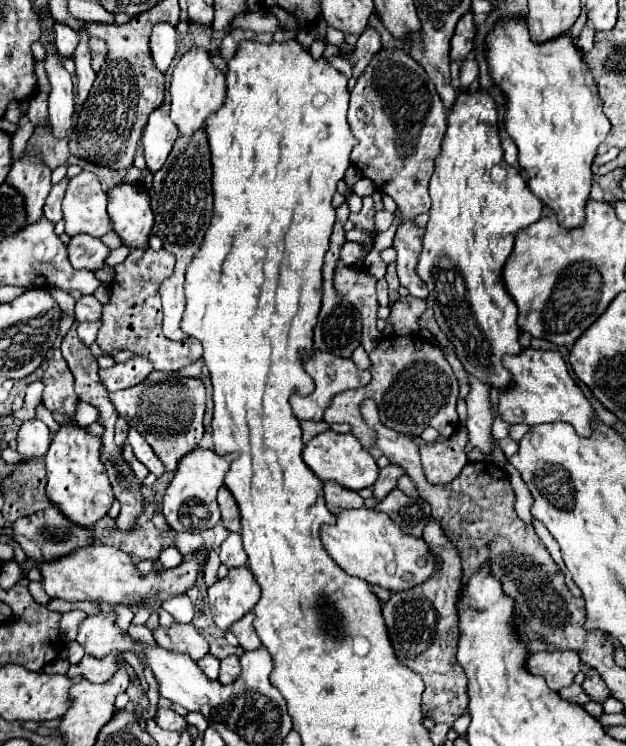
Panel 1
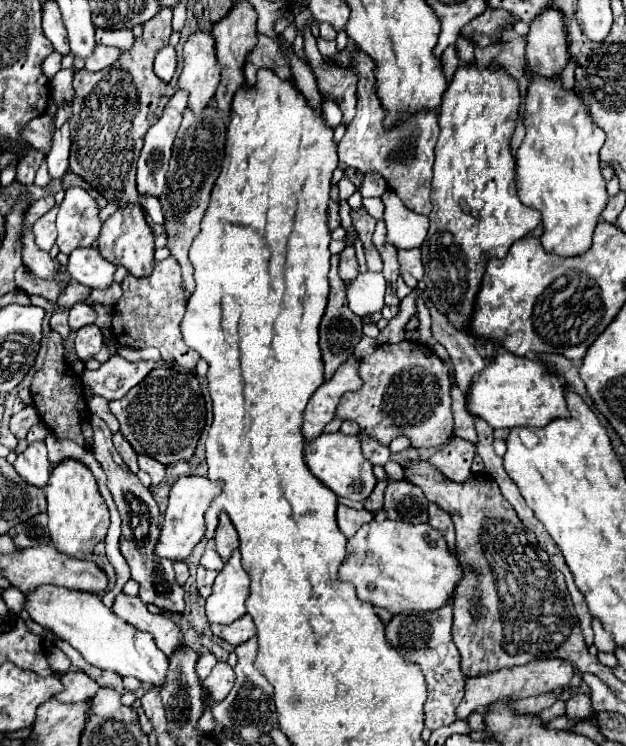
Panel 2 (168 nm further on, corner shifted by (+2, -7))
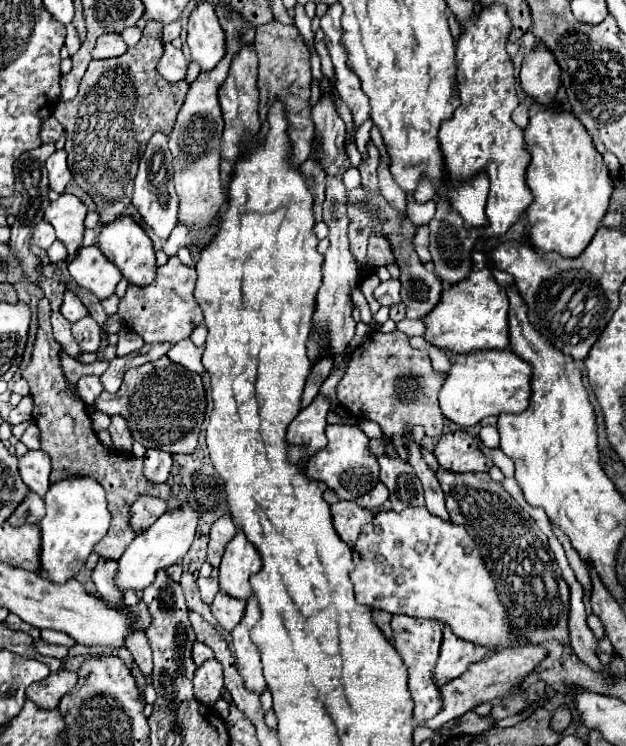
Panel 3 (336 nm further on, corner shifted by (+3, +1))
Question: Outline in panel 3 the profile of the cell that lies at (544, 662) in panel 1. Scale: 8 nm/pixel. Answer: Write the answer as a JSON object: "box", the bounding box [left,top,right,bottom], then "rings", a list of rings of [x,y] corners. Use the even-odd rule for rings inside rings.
{"box":[423,644,547,730],"rings":[[[529,644],[529,646],[517,646],[517,648],[499,648],[489,658],[471,664],[471,668],[467,668],[467,672],[463,672],[463,676],[457,676],[439,688],[439,692],[443,696],[443,708],[435,718],[427,720],[427,724],[423,724],[423,726],[431,728],[431,730],[439,730],[445,722],[463,716],[465,712],[473,710],[475,706],[483,704],[483,702],[497,702],[499,698],[507,696],[513,688],[517,688],[517,684],[521,684],[523,678],[533,674],[545,656],[547,656],[547,650],[543,646]]]}

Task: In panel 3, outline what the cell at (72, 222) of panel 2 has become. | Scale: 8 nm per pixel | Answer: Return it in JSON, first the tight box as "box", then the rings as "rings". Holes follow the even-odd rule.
{"box":[43,194,87,254],"rings":[[[61,194],[55,202],[49,204],[49,208],[43,214],[43,220],[47,220],[55,228],[57,240],[67,246],[69,254],[75,254],[81,246],[81,238],[85,232],[85,216],[87,206],[77,196]]]}

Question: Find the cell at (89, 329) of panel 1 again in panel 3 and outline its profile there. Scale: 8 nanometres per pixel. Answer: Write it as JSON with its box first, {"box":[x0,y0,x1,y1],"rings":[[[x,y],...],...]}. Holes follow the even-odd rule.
{"box":[71,316,99,352],"rings":[[[85,316],[71,324],[71,332],[81,352],[97,352],[99,348],[99,326],[91,316]]]}

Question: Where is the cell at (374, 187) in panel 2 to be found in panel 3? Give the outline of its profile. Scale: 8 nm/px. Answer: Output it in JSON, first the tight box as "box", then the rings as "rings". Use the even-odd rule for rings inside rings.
{"box":[355,120,373,156],"rings":[[[365,120],[365,122],[357,128],[357,132],[355,132],[357,148],[359,148],[361,156],[365,156],[365,144],[369,142],[369,130],[371,130],[371,126],[373,126],[373,122],[371,122],[371,120]]]}

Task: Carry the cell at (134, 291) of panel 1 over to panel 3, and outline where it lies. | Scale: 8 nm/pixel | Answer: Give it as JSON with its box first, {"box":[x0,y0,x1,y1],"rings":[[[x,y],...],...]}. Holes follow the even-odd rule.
{"box":[119,258,203,344],"rings":[[[169,258],[169,262],[161,268],[157,268],[155,280],[141,288],[129,284],[125,296],[119,302],[119,316],[121,320],[135,330],[147,344],[157,344],[157,342],[179,342],[191,336],[193,328],[203,324],[203,312],[199,304],[195,304],[193,298],[193,288],[195,288],[197,272],[181,264],[181,260]]]}

